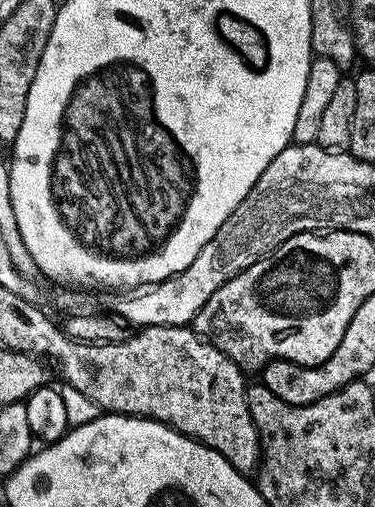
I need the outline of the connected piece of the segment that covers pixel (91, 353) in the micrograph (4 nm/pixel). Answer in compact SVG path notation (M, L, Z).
M147 326L130 333L120 342L90 344L78 341L65 350L58 350L55 362L61 365L61 374L73 385L72 389L87 396L87 400L91 400L102 411L162 422L170 430L178 430L219 452L219 456L223 456L231 468L246 476L258 469L261 441L245 399L246 375L241 367L189 326Z

